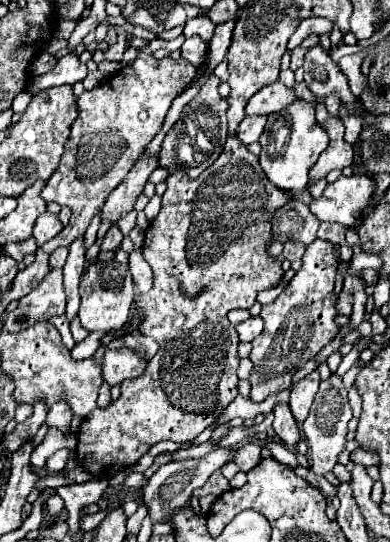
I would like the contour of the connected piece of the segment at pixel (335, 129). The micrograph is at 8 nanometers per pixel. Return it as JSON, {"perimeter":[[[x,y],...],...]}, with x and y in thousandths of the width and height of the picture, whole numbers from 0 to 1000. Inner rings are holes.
{"perimeter":[[[815,185],[810,214],[815,214],[815,225],[841,240],[846,266],[826,280],[826,288],[815,292],[815,299],[795,310],[795,325],[790,325],[795,332],[836,328],[836,321],[846,314],[856,314],[856,310],[872,310],[877,314],[877,310],[897,306],[903,295],[908,295],[908,269],[882,258],[882,229],[877,229],[877,221],[846,214],[836,207],[826,185]]]}

